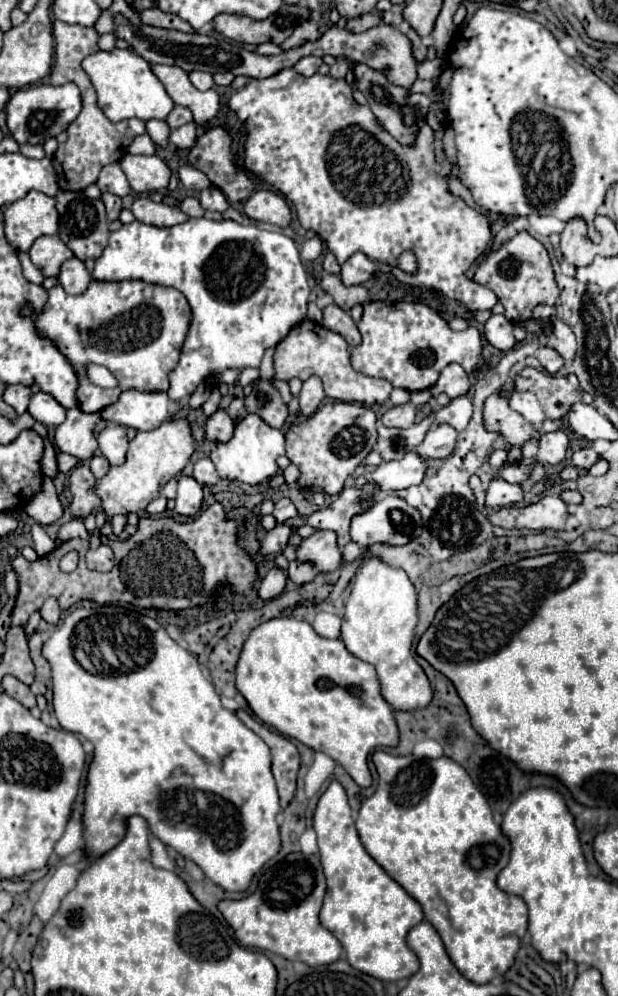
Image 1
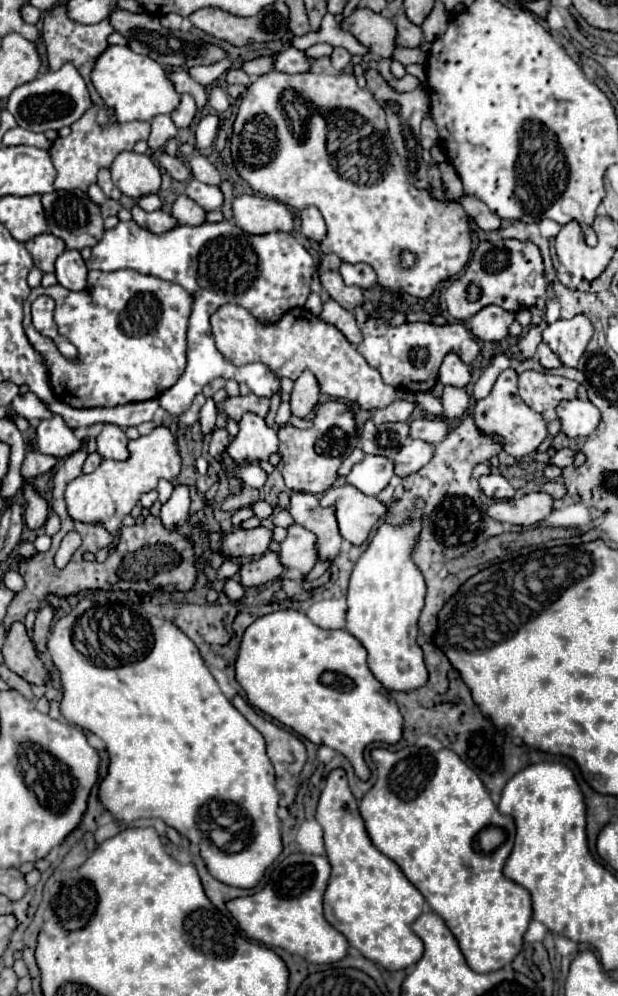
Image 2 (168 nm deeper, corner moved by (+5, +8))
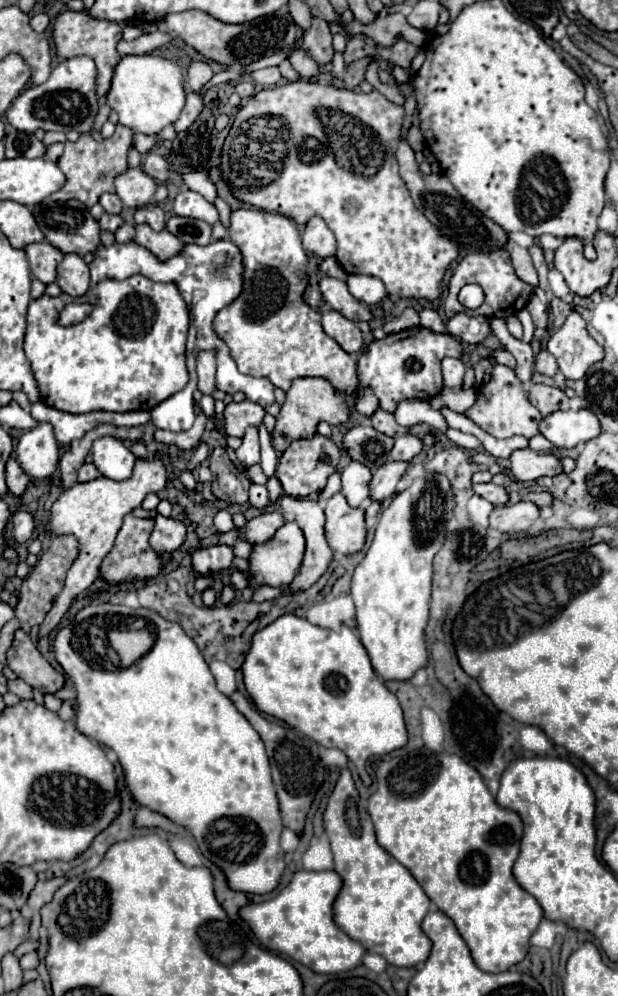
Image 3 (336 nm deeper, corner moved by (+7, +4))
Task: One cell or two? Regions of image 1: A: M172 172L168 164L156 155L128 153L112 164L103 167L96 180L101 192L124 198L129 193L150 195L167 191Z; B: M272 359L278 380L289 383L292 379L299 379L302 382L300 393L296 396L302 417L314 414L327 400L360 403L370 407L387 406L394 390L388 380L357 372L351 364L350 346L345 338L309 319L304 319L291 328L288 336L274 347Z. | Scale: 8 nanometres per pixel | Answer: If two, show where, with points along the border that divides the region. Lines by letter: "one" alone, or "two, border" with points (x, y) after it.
A: two, border (118, 162), (125, 177), (132, 192)
B: two, border (302, 383), (310, 375), (316, 375), (322, 381), (322, 389), (327, 399)

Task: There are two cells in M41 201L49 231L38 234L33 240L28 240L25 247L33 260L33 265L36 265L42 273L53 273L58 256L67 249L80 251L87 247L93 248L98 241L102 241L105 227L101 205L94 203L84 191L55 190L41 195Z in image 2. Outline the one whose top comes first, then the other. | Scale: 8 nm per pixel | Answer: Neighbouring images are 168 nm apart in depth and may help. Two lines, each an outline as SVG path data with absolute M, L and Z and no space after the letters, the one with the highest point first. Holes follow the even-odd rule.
M55 190L41 195L42 206L46 215L49 232L62 238L66 249L83 250L93 248L98 241L102 241L105 227L101 213L101 205L94 203L87 193L75 190Z
M49 231L28 240L25 247L33 260L33 265L36 265L42 273L55 272L56 259L67 250L64 240Z

